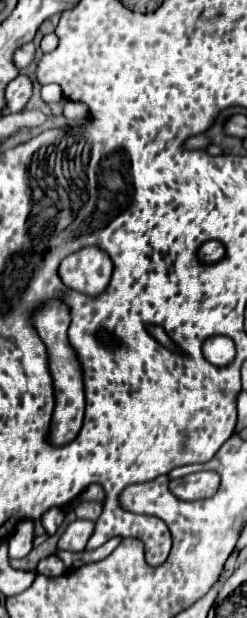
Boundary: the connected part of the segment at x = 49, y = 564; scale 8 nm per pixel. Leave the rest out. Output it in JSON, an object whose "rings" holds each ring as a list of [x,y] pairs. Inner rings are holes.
{"rings":[[[50,555],[50,557],[46,557],[46,559],[42,559],[42,561],[38,563],[38,573],[48,575],[48,577],[56,577],[56,575],[64,573],[64,569],[66,569],[66,567],[64,567],[62,559],[56,557],[56,555]]]}

